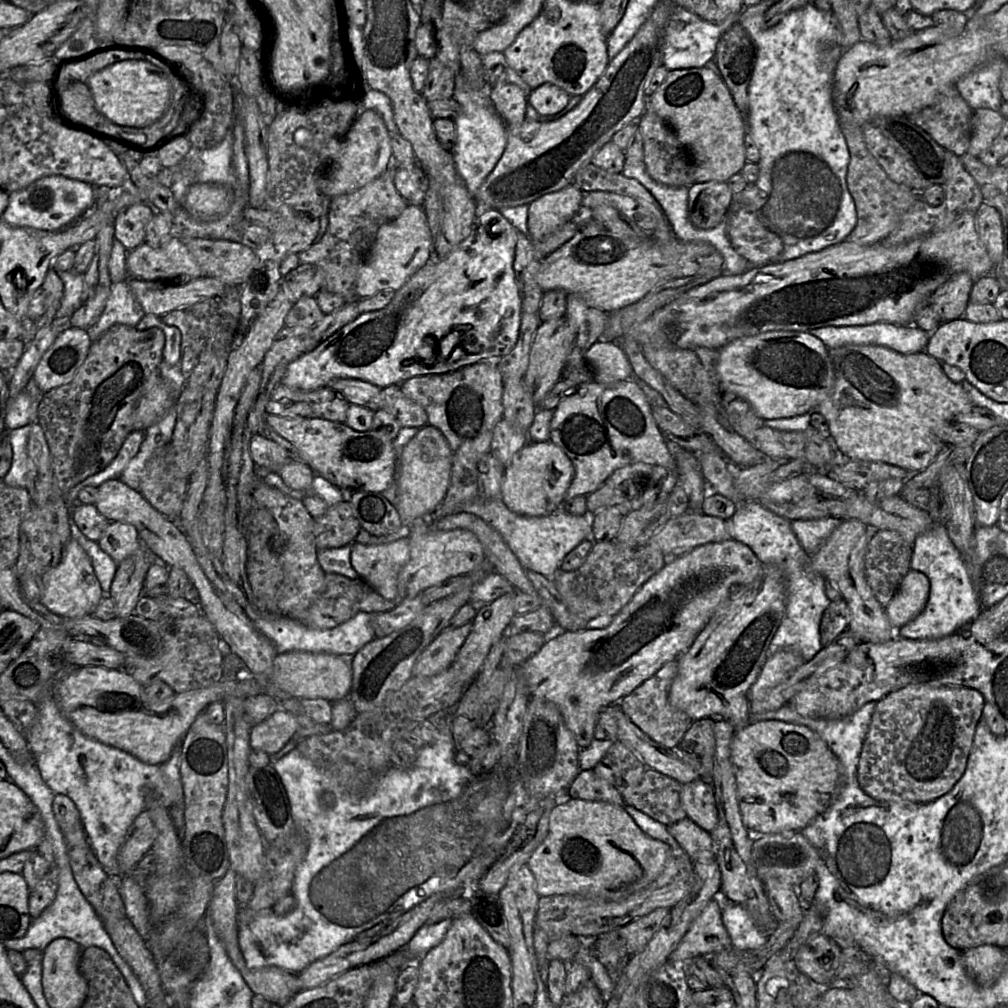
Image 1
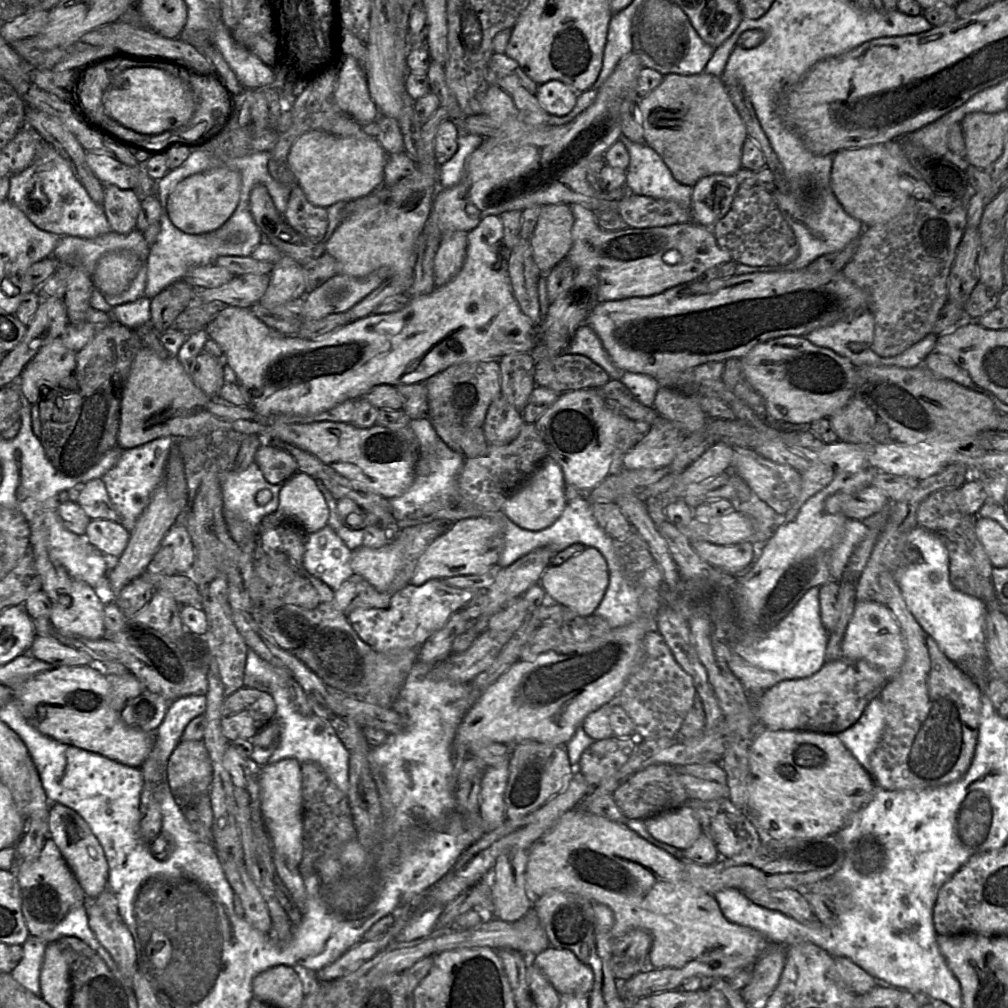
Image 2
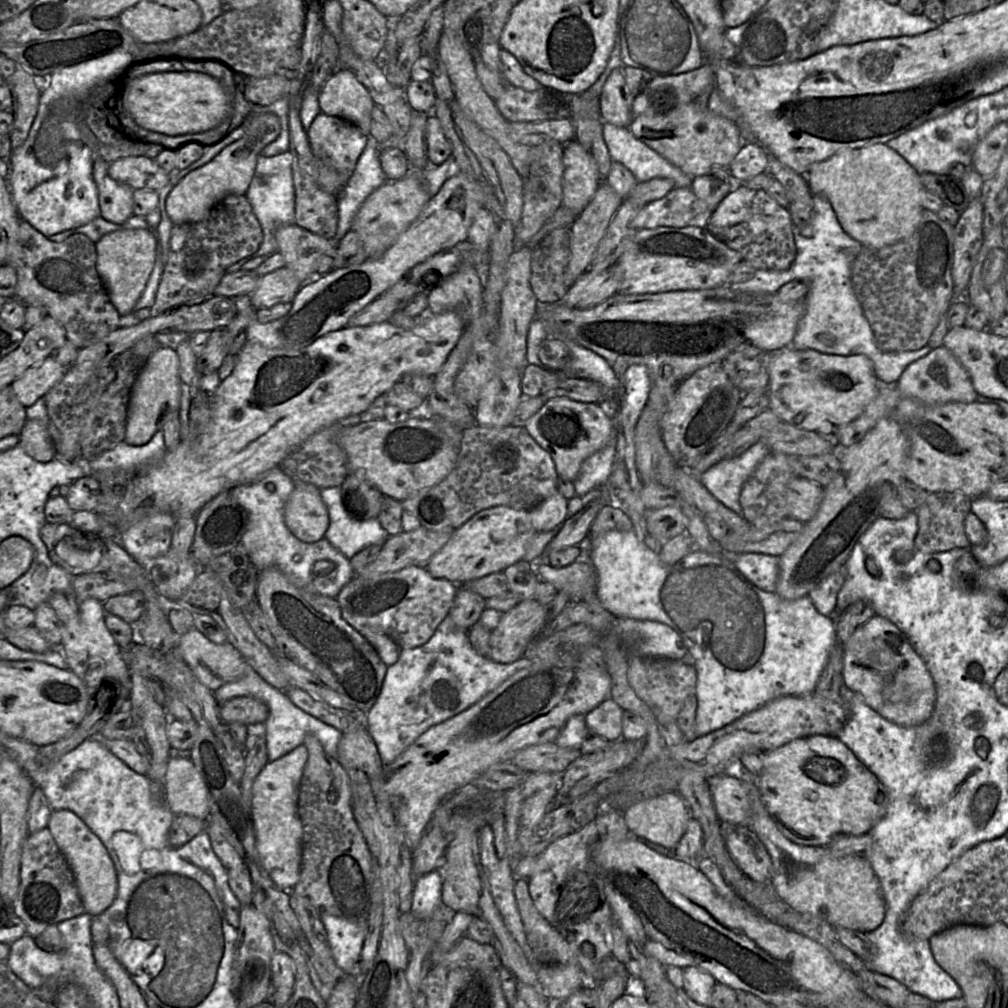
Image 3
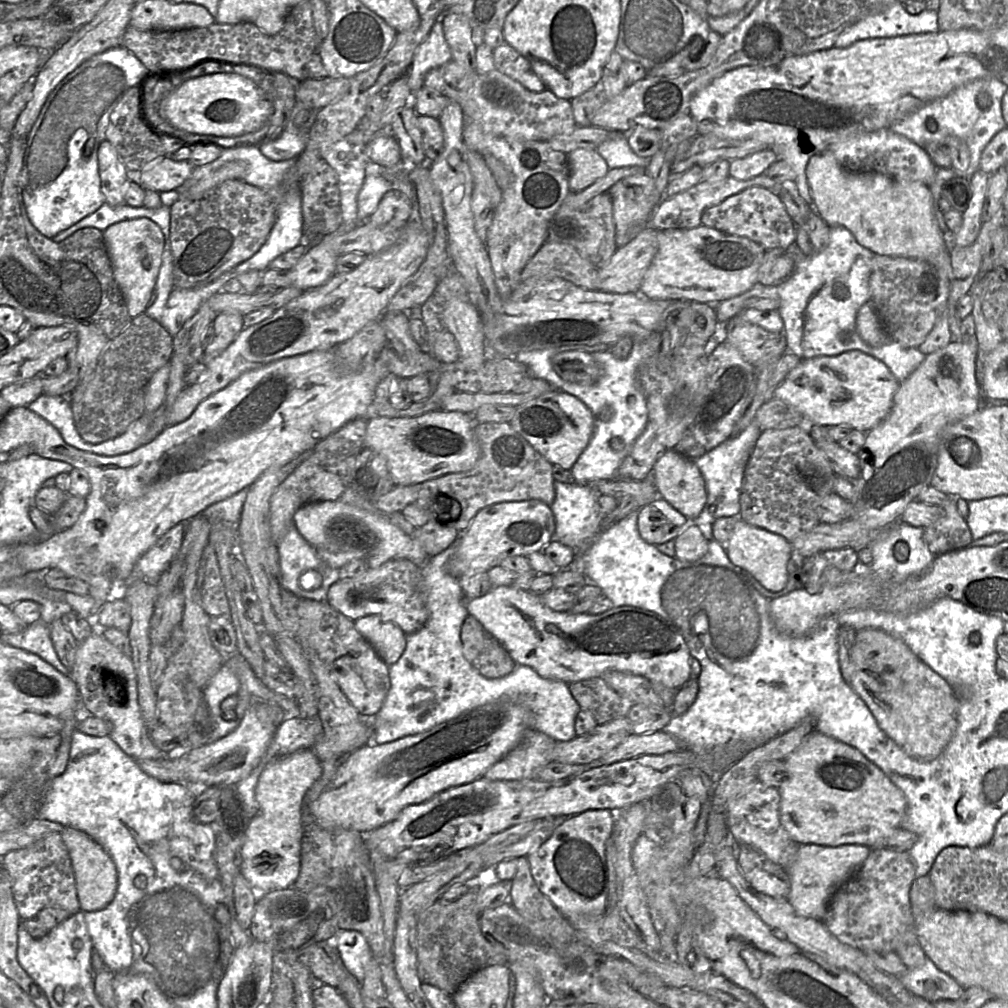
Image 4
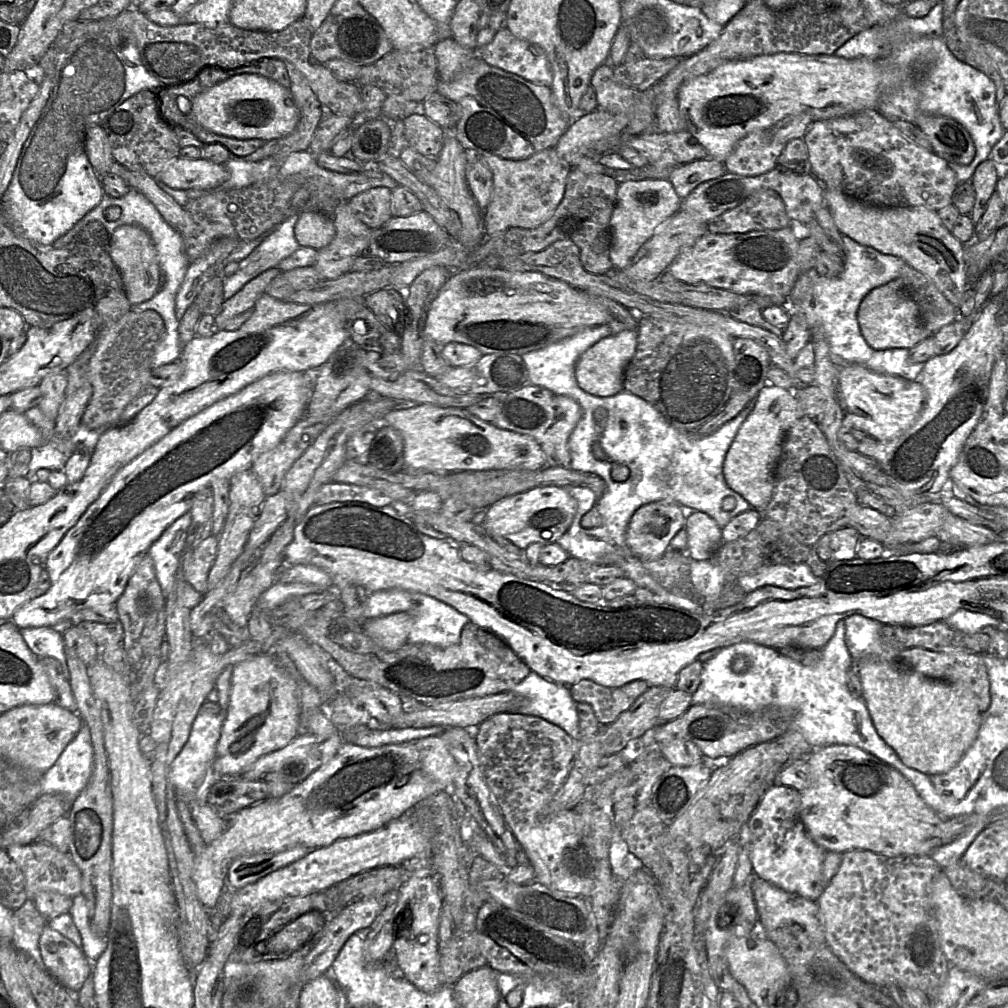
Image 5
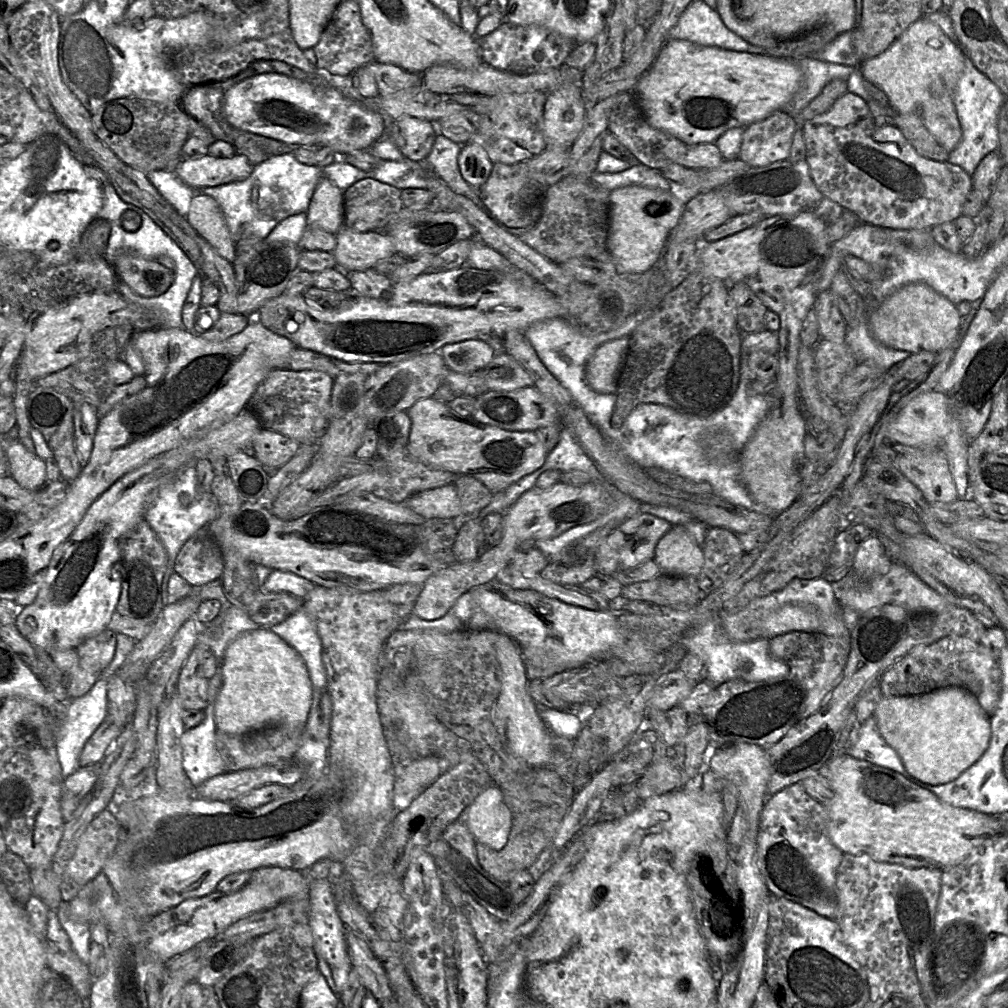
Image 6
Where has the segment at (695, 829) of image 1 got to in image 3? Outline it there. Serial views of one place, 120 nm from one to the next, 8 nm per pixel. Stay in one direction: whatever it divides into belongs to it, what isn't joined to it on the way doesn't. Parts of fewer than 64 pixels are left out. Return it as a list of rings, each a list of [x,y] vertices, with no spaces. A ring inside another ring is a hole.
[[[666,792],[638,801],[625,811],[625,821],[631,836],[645,838],[669,849],[677,846],[691,818],[688,804],[677,792]]]

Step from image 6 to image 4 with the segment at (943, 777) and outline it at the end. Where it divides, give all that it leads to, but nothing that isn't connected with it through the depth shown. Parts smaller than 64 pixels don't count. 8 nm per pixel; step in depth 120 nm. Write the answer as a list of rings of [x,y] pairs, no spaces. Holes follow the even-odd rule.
[[[878,629],[857,632],[850,687],[867,705],[881,730],[909,756],[930,761],[947,747],[956,729],[957,698],[949,684],[900,639]]]

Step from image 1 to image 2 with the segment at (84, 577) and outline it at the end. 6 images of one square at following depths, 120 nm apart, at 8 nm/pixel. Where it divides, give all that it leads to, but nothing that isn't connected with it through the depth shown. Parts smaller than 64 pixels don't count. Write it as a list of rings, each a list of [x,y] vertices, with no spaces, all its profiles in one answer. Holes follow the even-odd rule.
[[[72,580],[69,590],[71,604],[52,604],[50,620],[56,630],[70,637],[103,638],[104,606],[94,587],[81,580]]]

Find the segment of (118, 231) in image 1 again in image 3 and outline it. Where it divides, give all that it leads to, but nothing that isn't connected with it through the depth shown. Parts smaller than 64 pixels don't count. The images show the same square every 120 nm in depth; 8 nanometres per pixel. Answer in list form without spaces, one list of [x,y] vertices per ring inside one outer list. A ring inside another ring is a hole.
[[[96,156],[93,179],[97,187],[101,216],[112,223],[122,224],[133,215],[133,189],[113,180],[108,174],[109,163]]]

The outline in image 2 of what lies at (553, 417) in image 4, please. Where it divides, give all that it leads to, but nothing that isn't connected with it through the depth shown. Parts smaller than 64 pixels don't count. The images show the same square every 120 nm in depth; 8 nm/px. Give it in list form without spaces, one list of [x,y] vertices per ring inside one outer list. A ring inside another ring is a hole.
[[[583,388],[565,392],[535,422],[541,436],[550,449],[550,456],[561,466],[566,484],[591,491],[606,477],[619,473],[623,457],[650,431],[651,425],[632,420],[614,412],[606,404],[598,388]]]

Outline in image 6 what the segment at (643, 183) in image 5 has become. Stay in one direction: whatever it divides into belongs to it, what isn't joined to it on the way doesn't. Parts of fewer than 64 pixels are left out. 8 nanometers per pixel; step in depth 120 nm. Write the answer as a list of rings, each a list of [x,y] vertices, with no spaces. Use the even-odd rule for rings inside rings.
[[[630,185],[610,194],[608,249],[620,273],[642,273],[660,260],[668,235],[677,226],[684,203],[670,190]]]

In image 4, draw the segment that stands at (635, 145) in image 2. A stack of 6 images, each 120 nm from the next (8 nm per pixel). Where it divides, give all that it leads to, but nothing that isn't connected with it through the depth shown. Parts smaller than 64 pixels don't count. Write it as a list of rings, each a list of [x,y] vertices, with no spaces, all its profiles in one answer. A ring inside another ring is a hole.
[[[624,132],[602,142],[597,151],[610,170],[632,166],[646,167],[649,163],[649,159],[640,157],[633,152]]]

